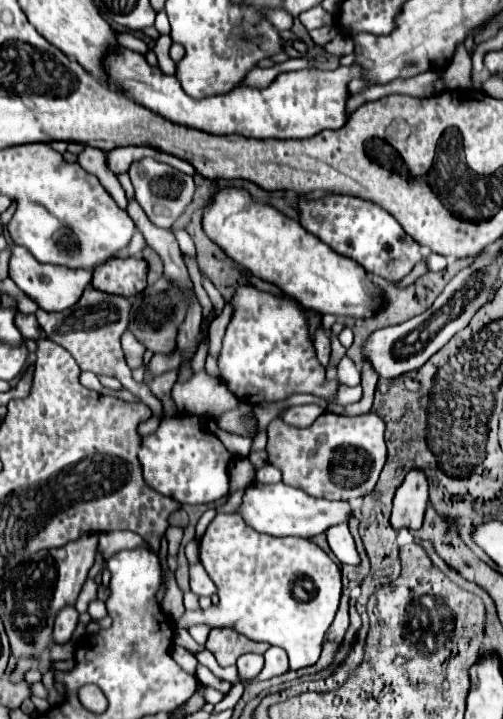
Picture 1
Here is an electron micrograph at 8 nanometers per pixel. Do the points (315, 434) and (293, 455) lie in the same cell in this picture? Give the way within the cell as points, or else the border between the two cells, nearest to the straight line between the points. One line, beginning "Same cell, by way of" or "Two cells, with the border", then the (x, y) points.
Same cell, by way of (300, 442)

